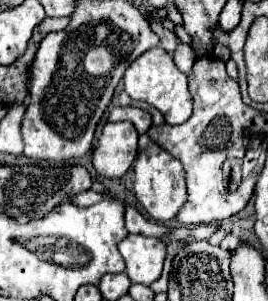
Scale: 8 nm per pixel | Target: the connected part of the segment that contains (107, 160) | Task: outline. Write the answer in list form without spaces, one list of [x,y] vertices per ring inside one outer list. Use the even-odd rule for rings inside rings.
[[[105,122],[101,138],[97,140],[97,146],[93,148],[93,166],[103,178],[121,178],[133,164],[137,156],[137,138],[139,134],[135,132],[131,122]]]

